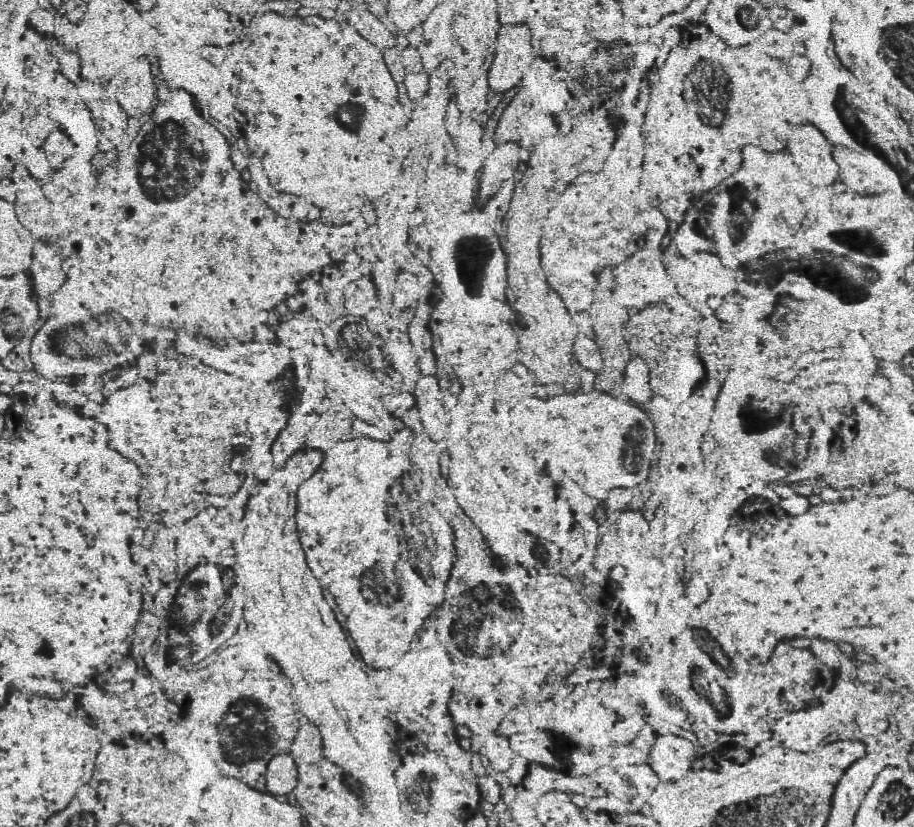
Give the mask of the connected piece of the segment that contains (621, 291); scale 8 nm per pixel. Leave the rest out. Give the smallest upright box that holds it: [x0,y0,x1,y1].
[613,250,673,308]

